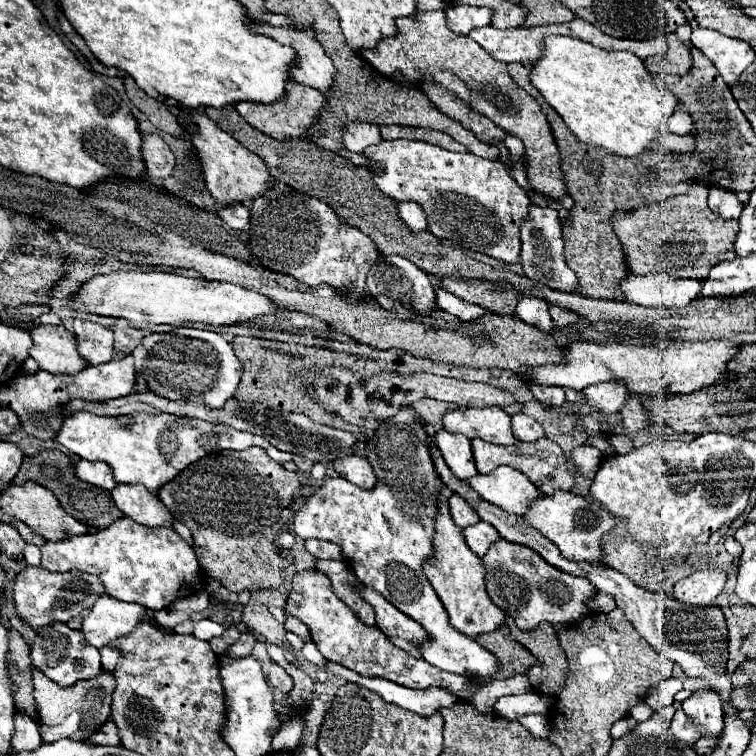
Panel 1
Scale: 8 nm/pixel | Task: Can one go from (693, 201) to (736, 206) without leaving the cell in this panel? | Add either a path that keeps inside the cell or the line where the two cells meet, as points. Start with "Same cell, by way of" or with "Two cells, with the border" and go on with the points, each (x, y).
Two cells, with the border (709, 187), (709, 196), (707, 199), (707, 203), (710, 207), (710, 210), (712, 210), (714, 214), (717, 214), (722, 218), (739, 220)

